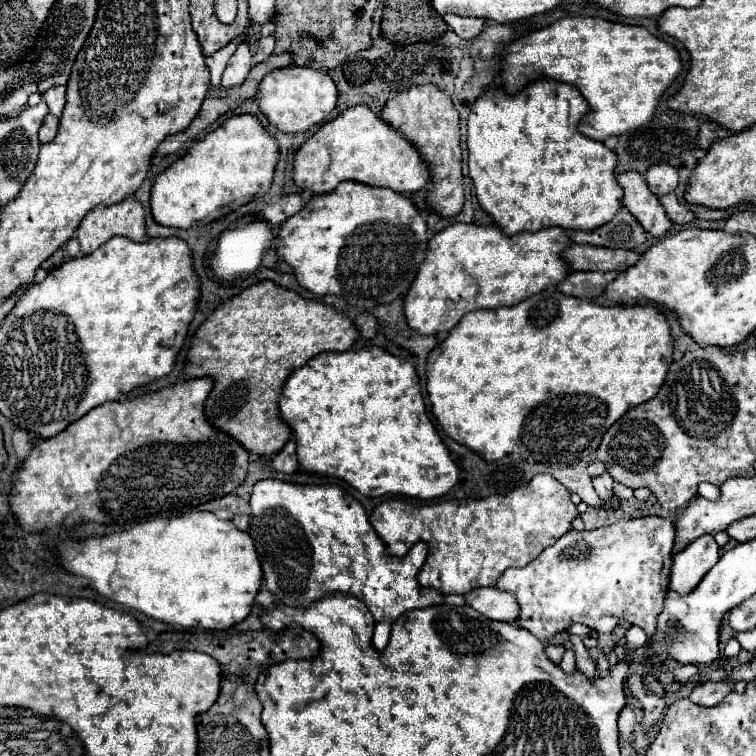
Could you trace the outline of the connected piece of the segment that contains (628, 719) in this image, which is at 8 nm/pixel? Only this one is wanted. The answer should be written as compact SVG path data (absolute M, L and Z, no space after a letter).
M625 706L619 714L619 736L623 740L629 738L633 732L633 726L635 726L635 712L629 706Z

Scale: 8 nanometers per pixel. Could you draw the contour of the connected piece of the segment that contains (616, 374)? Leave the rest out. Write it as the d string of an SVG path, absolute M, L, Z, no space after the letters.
M547 288L515 306L501 306L491 310L477 310L465 314L465 318L449 332L449 336L435 346L435 350L427 358L427 392L431 400L431 412L437 418L439 426L445 430L449 438L471 448L483 460L495 462L507 454L519 454L527 462L547 462L547 464L571 464L593 456L601 444L605 430L611 428L615 420L619 420L631 406L639 406L651 400L663 378L667 374L667 366L671 366L671 334L669 324L661 312L647 306L599 306L585 298L565 296L555 288Z

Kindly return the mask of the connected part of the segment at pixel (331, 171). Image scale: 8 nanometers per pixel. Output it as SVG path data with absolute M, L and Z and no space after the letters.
M357 104L323 124L313 138L305 140L293 162L293 182L313 194L327 194L345 180L391 188L399 194L413 194L429 184L429 174L427 164L419 158L419 154L415 154L415 146L411 146L411 142L399 138L399 134L375 116L369 106Z

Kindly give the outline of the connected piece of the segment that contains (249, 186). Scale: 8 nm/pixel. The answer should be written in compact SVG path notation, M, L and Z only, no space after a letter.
M251 114L231 116L223 124L219 124L211 134L207 134L203 140L193 144L183 158L173 162L155 178L151 188L151 200L149 200L151 216L157 224L171 226L171 228L193 228L219 220L231 210L237 210L239 206L251 202L253 198L267 194L273 182L277 158L279 158L277 140L261 126L257 116Z

